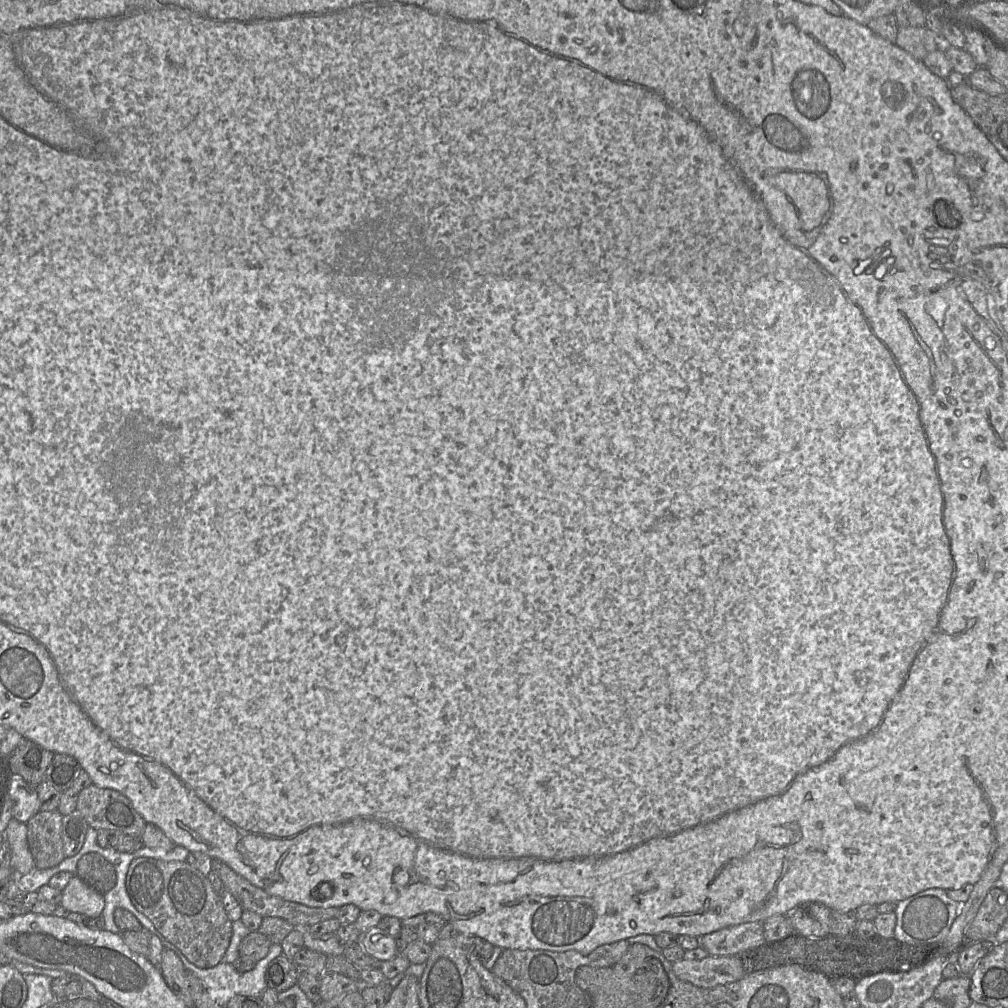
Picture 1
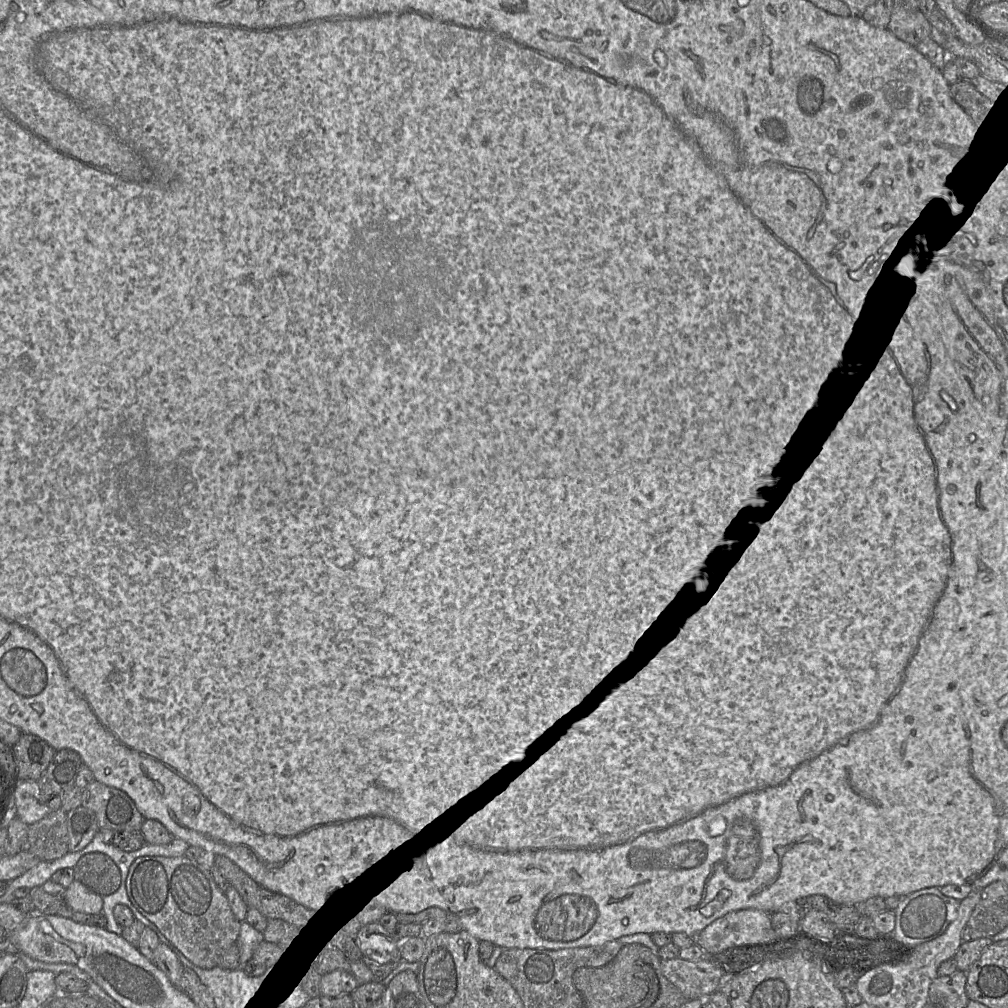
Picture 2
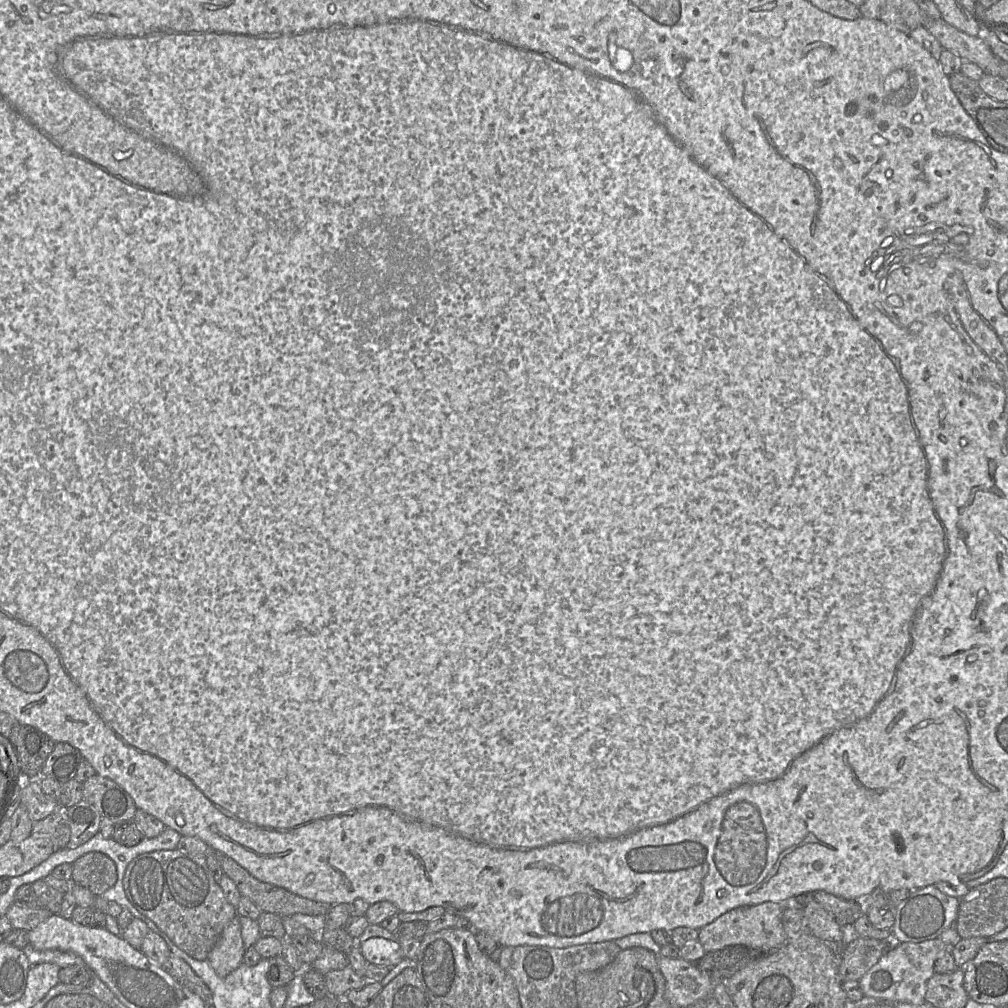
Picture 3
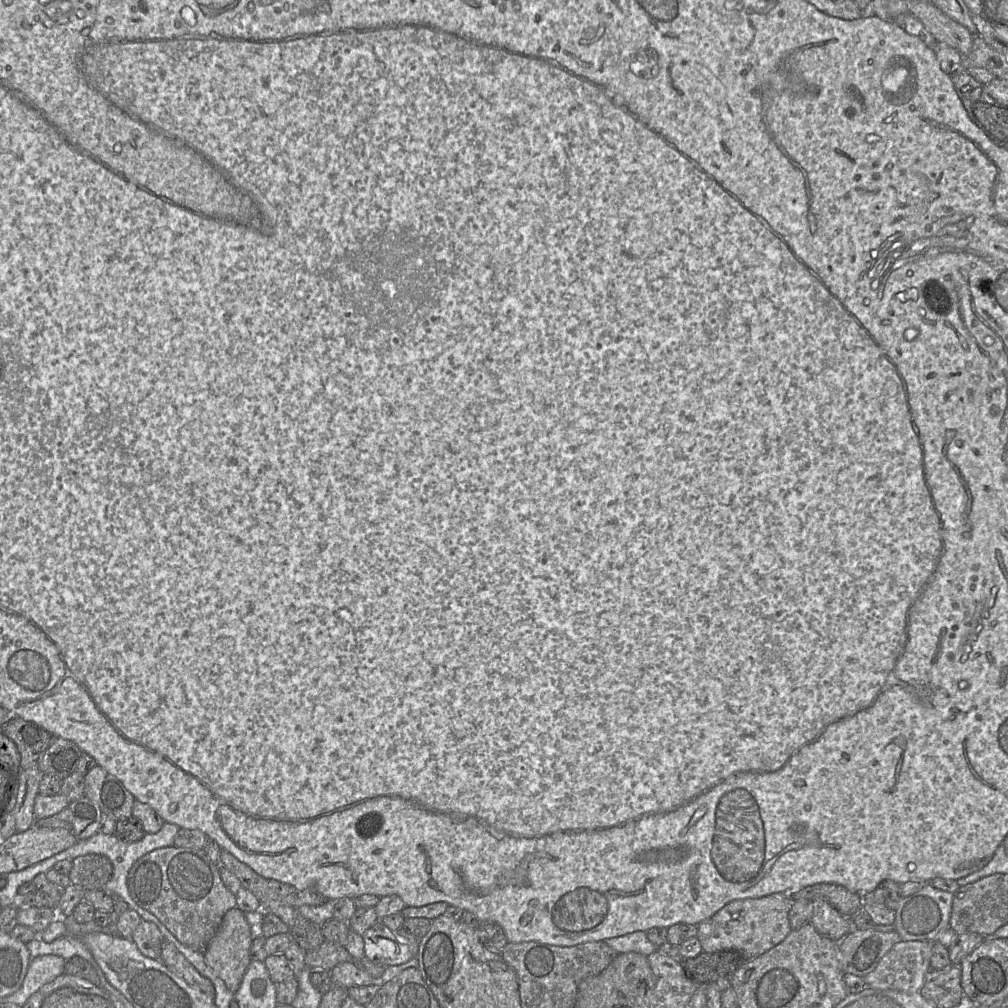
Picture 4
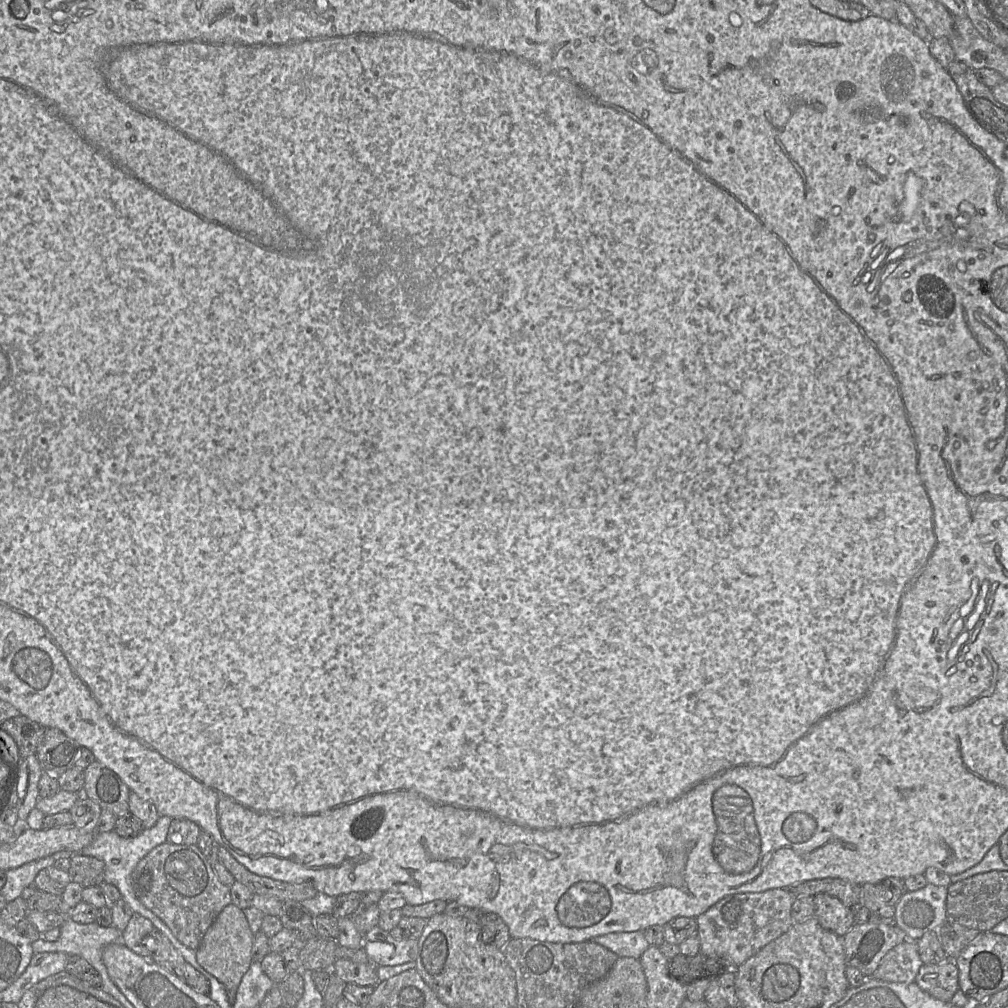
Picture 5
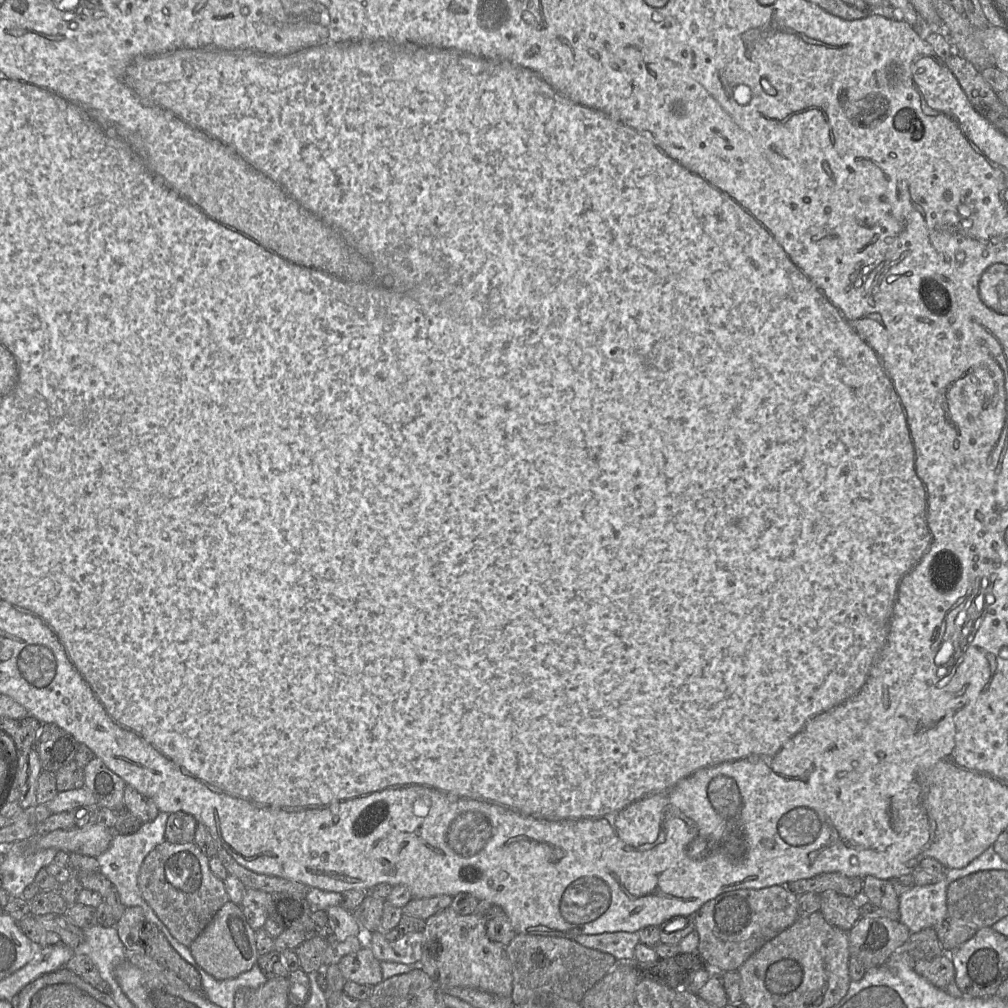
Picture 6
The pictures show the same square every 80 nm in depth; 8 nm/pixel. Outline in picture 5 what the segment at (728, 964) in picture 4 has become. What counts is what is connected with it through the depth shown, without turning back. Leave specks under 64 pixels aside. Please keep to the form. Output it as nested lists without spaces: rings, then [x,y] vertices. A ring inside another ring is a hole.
[[[678,954],[669,960],[669,974],[676,980],[687,985],[697,979],[718,978],[729,969],[728,964],[721,958],[696,955]]]

